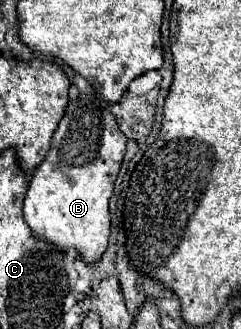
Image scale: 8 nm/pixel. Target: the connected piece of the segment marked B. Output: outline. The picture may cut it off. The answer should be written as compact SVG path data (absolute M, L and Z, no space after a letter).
M91 93L79 99L81 101L69 101L65 117L61 119L53 135L51 151L31 177L23 213L35 239L43 239L61 253L75 249L77 257L85 263L97 263L103 257L109 241L109 197L113 195L113 183L125 157L125 135L119 131L115 117L111 115L109 107L105 107L105 101L99 95Z

